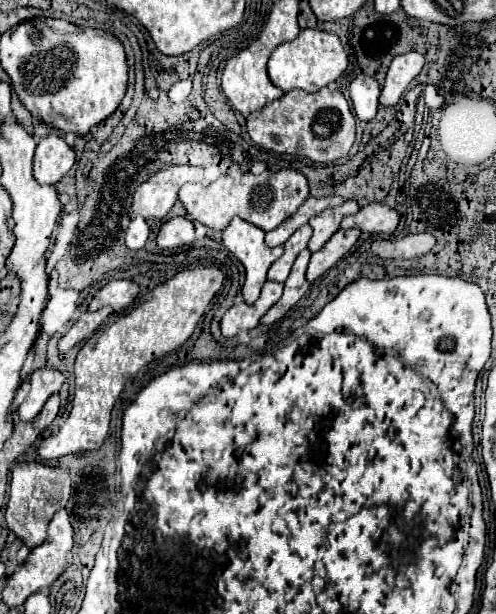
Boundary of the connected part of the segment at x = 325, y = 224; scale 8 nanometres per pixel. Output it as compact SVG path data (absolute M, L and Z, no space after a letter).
M347 200L343 206L339 208L331 208L331 210L323 210L319 216L311 218L311 228L313 228L313 236L309 242L309 250L317 252L321 250L321 246L339 230L341 220L349 214L357 214L359 212L359 204L355 200Z

